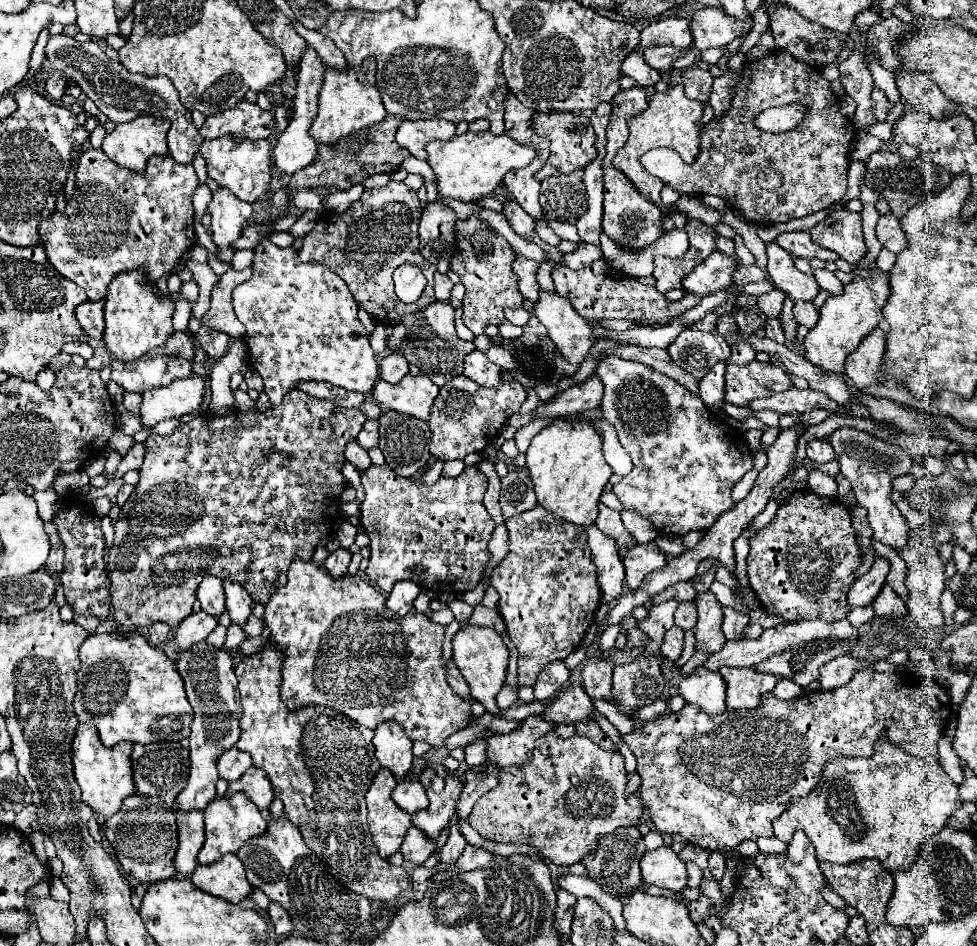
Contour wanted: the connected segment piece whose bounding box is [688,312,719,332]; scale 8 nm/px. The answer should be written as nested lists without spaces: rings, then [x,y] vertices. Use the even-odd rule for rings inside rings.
[[[709,312],[703,319],[691,324],[688,328],[692,330],[710,332],[714,329],[713,326],[716,326],[718,319],[719,316],[717,316],[715,312]]]

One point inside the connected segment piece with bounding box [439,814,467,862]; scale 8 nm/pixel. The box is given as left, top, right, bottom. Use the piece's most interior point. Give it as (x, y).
(454, 847)

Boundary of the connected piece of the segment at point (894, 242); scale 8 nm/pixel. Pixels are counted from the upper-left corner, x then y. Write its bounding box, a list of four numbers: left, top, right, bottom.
[875,212,907,254]

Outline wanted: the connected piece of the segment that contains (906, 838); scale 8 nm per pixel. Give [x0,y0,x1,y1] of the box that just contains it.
[773,738,959,872]

